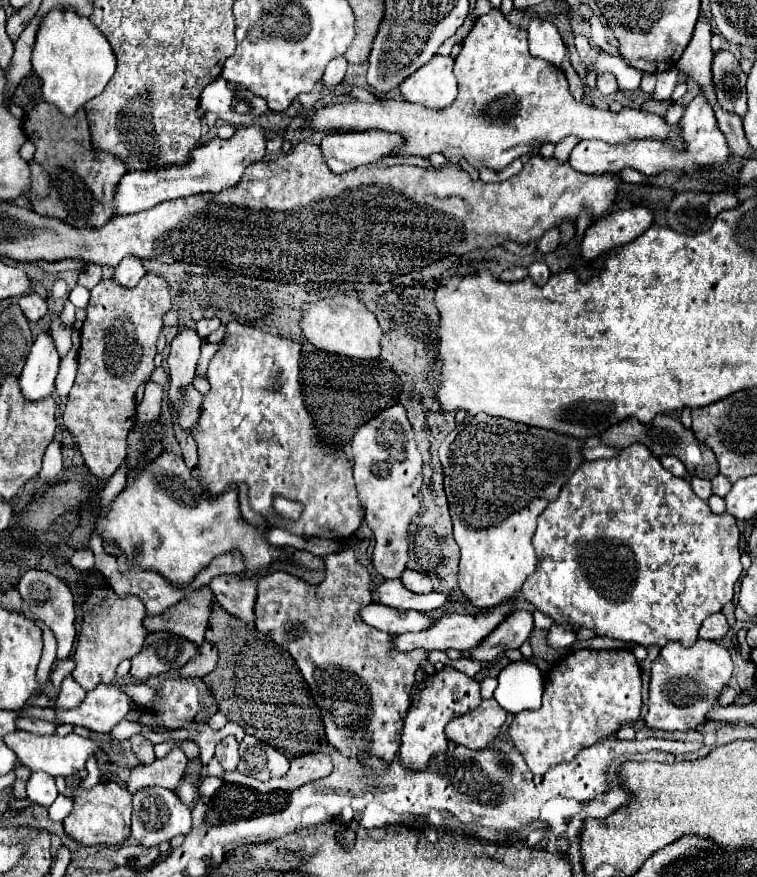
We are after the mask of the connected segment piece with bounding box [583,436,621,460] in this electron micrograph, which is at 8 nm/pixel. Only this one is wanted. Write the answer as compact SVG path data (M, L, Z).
M593 436L587 440L585 448L583 448L583 454L587 460L599 460L599 458L613 458L617 456L617 452L621 452L619 448L609 448L601 442L599 436Z

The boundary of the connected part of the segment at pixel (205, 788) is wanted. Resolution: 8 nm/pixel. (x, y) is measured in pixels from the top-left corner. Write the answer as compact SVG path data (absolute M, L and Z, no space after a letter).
M205 776L203 782L201 782L201 786L199 786L199 792L203 796L213 796L219 790L221 784L223 784L221 778L217 778L217 776Z

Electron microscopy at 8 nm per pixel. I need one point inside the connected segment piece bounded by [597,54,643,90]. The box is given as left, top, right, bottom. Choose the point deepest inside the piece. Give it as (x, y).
(628, 78)

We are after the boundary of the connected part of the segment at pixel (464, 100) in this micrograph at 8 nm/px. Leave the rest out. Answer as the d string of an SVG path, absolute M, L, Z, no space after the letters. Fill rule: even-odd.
M491 10L483 14L473 24L467 38L461 42L461 52L455 58L455 76L459 82L459 96L451 108L445 110L429 110L419 104L411 102L397 102L397 100L381 100L381 104L369 102L343 102L325 106L315 112L311 120L311 130L387 130L399 132L405 138L403 148L397 150L395 156L431 156L435 152L443 154L449 162L457 162L463 156L471 166L487 166L493 170L501 170L509 166L515 158L535 152L541 144L557 144L565 136L575 136L579 140L605 140L611 144L625 144L631 140L645 140L645 138L673 138L679 136L675 132L677 126L667 126L661 116L635 110L635 108L621 108L621 112L599 110L595 106L587 106L581 100L575 100L569 92L567 78L563 76L561 68L547 64L539 58L533 58L527 48L527 32L511 26L507 18L499 10Z

